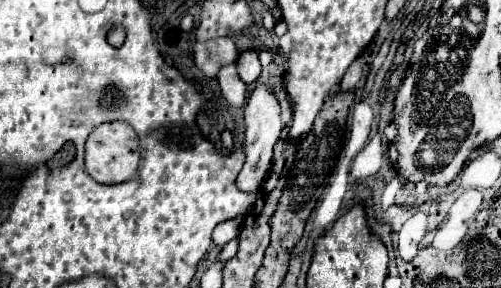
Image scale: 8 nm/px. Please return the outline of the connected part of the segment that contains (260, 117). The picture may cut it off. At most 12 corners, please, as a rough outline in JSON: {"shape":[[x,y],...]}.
{"shape":[[267,85],[245,105],[247,161],[237,177],[257,193],[267,179],[281,109]]}

